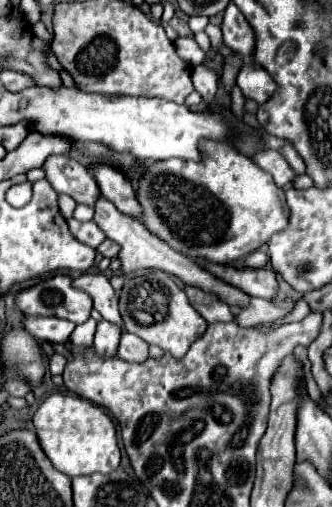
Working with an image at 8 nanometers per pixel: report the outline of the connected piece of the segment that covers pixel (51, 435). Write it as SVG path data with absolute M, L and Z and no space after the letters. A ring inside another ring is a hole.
M49 395L33 415L33 425L39 443L55 469L69 477L111 473L121 463L121 451L117 445L117 431L111 417L95 403L73 395Z

